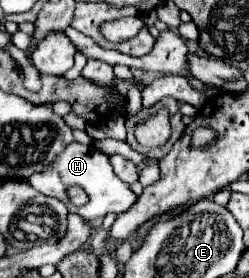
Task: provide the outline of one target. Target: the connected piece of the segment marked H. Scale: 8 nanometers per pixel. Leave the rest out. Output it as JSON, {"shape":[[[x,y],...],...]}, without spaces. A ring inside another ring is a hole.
{"shape":[[[77,141],[69,143],[49,165],[45,171],[41,173],[33,173],[31,177],[25,179],[25,183],[29,183],[31,187],[35,187],[39,193],[43,195],[49,195],[49,197],[55,197],[59,201],[63,201],[67,205],[67,209],[71,213],[77,213],[81,215],[85,221],[97,221],[101,217],[105,217],[107,213],[115,211],[117,215],[127,211],[135,201],[137,201],[137,195],[129,189],[127,183],[123,183],[115,173],[113,173],[113,167],[109,163],[109,157],[103,155],[101,151],[97,151],[93,145],[81,145]],[[69,187],[81,187],[89,201],[83,205],[83,207],[75,207],[71,201],[69,201],[69,195],[67,195],[67,189]]]}

